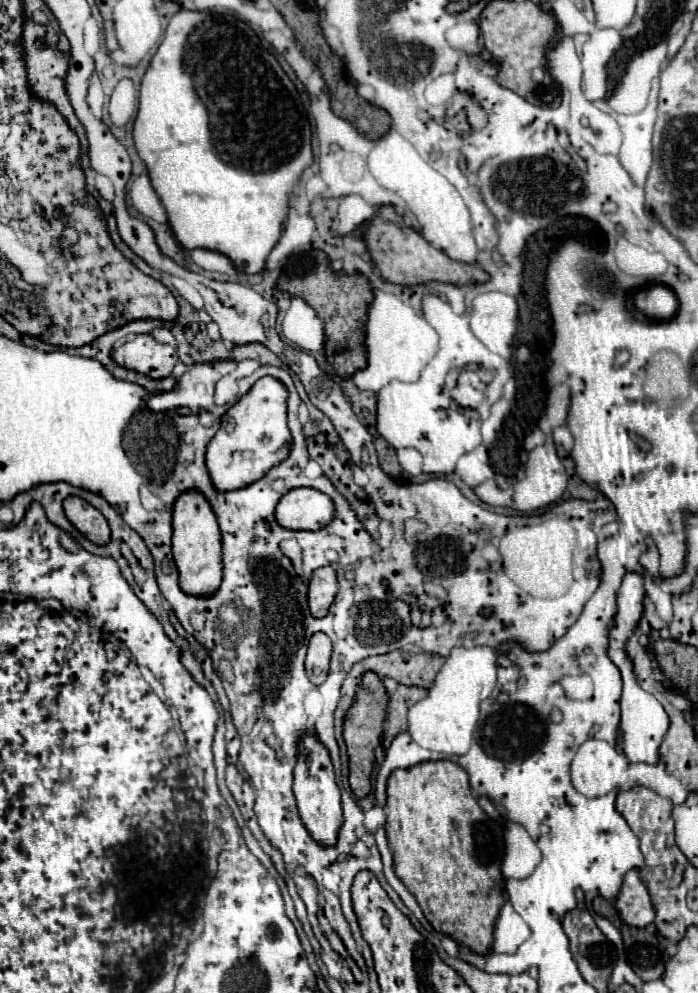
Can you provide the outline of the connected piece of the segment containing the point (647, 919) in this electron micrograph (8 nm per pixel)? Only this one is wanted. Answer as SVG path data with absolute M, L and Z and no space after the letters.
M636 869L628 871L622 889L616 897L616 909L622 921L630 927L646 927L654 921L654 909L644 883Z

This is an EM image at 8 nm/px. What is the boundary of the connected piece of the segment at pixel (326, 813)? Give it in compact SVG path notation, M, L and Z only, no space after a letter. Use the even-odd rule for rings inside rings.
M308 733L308 737L304 737L304 741L300 743L300 755L294 769L294 797L298 803L300 819L308 829L310 837L320 847L334 847L342 827L340 789L334 779L334 767L328 751L324 749L324 745L320 745L320 741L316 741L316 737L312 737L312 733Z

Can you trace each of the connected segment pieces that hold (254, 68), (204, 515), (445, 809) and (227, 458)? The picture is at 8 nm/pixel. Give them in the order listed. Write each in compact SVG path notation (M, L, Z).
M180 11L172 17L172 21L166 27L164 41L160 43L144 79L142 79L140 109L138 109L138 115L134 121L134 143L136 143L136 151L138 151L140 159L148 167L152 187L158 193L162 207L166 209L172 233L184 249L214 249L214 251L230 257L242 273L260 273L264 269L266 257L270 255L272 247L276 245L276 241L280 237L282 223L288 213L288 193L292 191L292 187L298 181L298 177L302 175L302 171L306 167L310 167L310 163L312 163L310 135L312 135L310 123L308 123L306 111L302 107L302 101L300 101L300 95L298 95L294 83L282 71L282 67L278 65L274 55L268 53L260 45L260 39L244 21L240 21L232 15L218 15L218 13L210 13L210 11Z
M182 493L172 511L172 553L180 573L180 589L194 597L210 597L222 583L222 537L216 515L202 493Z
M426 761L408 769L396 769L388 777L386 795L384 829L394 855L394 869L398 869L396 875L416 897L424 917L436 931L452 937L458 945L470 947L476 953L488 953L492 949L494 921L504 903L504 895L500 891L502 833L498 823L494 823L480 809L468 785L466 771L452 761Z
M262 377L224 413L220 429L206 449L206 467L216 491L226 493L242 489L264 477L270 467L288 457L292 437L286 425L286 397L288 391L280 381L274 377Z

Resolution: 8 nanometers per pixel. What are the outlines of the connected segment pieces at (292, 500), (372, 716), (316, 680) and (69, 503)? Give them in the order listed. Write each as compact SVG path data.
M290 489L276 505L276 521L292 531L318 531L334 517L332 499L316 489Z
M366 671L362 677L362 685L358 687L358 693L344 717L344 743L348 749L348 759L350 759L350 787L356 797L366 797L370 793L370 773L372 773L372 763L374 763L374 749L380 743L382 737L382 723L386 717L386 705L388 705L388 693L382 685L382 679Z
M314 633L306 655L306 673L314 685L320 685L328 675L328 661L332 653L332 643L326 633Z
M68 497L64 501L64 513L72 525L92 543L106 545L110 541L110 527L104 515L80 497Z

